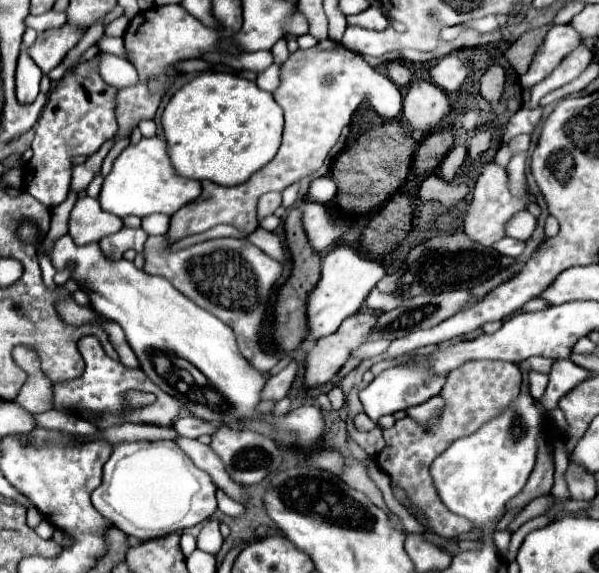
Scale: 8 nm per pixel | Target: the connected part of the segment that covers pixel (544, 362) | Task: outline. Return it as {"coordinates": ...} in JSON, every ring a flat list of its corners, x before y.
{"coordinates":[[528,358,528,360,524,360,518,366,520,366,522,372,542,372,542,374,548,374,548,370,552,366,552,360,548,360,548,358]]}

